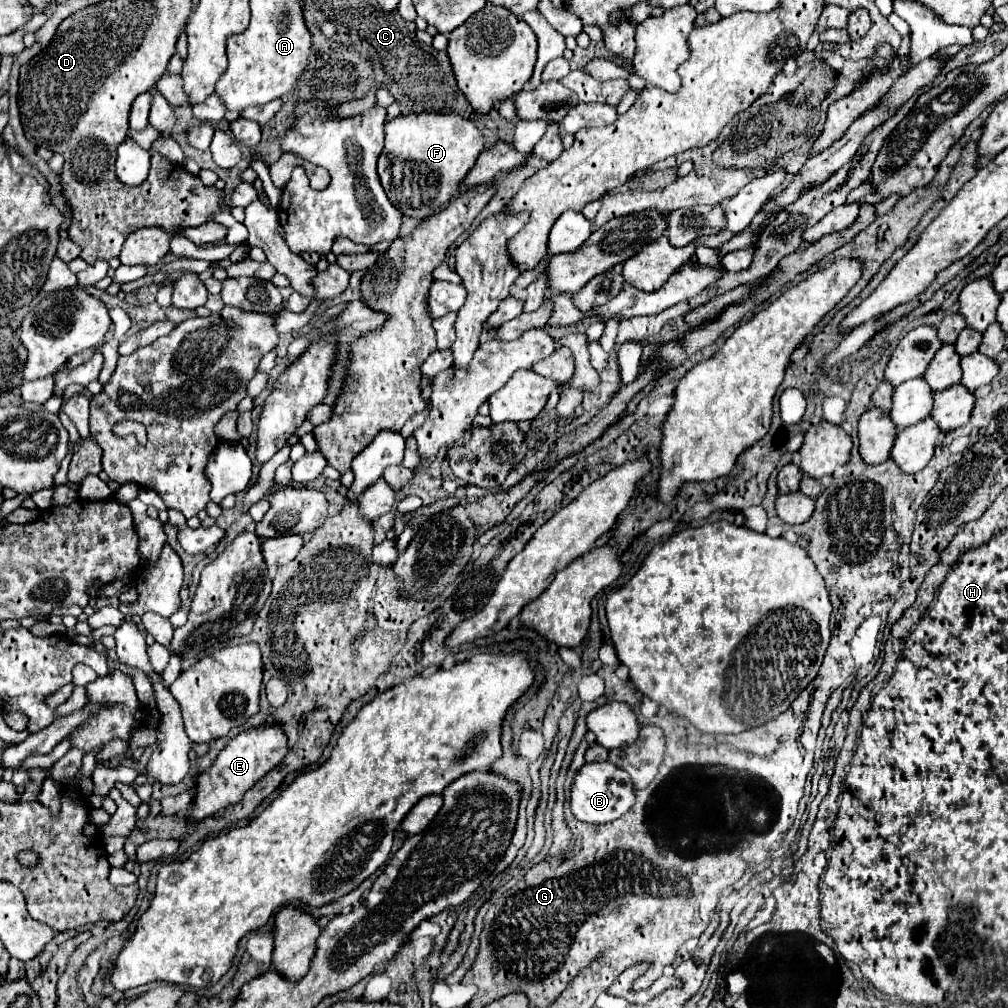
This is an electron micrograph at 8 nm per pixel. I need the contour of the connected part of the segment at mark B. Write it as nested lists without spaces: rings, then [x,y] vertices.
[[[590,762],[578,770],[570,796],[570,808],[576,820],[588,824],[608,824],[624,816],[634,804],[636,804],[636,794],[630,774],[614,766],[614,762]]]

